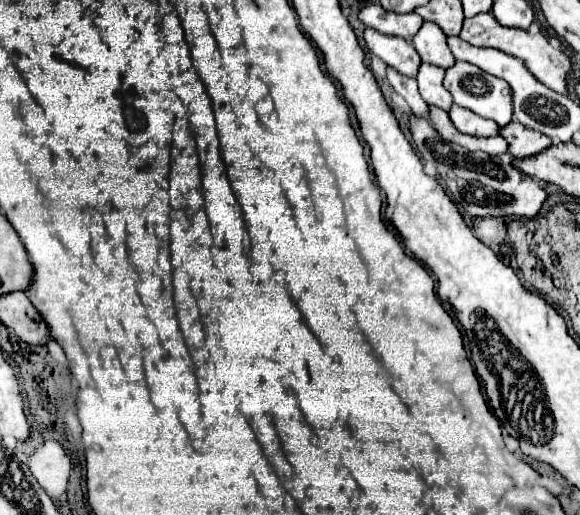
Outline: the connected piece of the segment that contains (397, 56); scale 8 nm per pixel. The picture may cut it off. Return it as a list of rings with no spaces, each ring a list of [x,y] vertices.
[[[365,28],[363,36],[369,52],[381,58],[385,64],[411,78],[417,74],[421,58],[417,50],[411,46],[411,42],[397,36],[385,36],[373,28]]]

